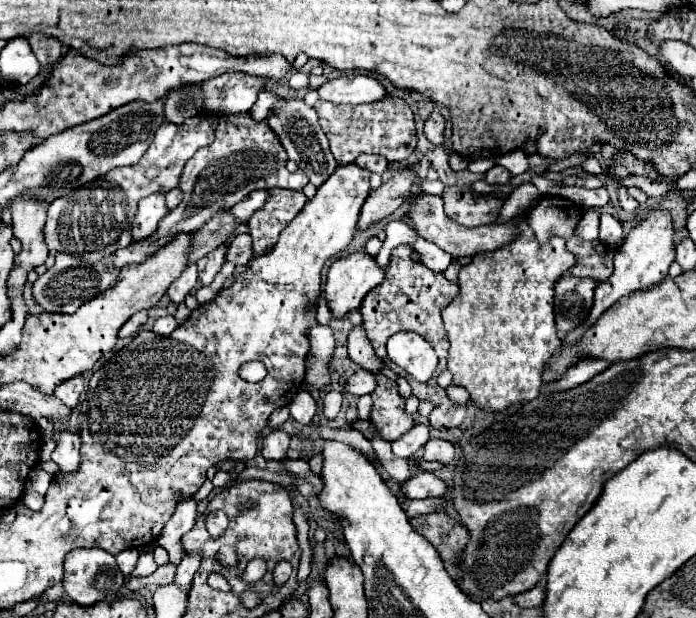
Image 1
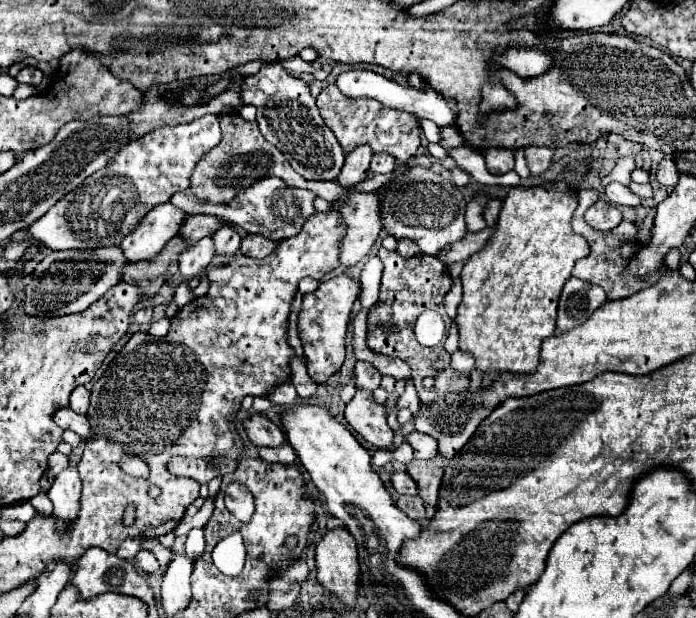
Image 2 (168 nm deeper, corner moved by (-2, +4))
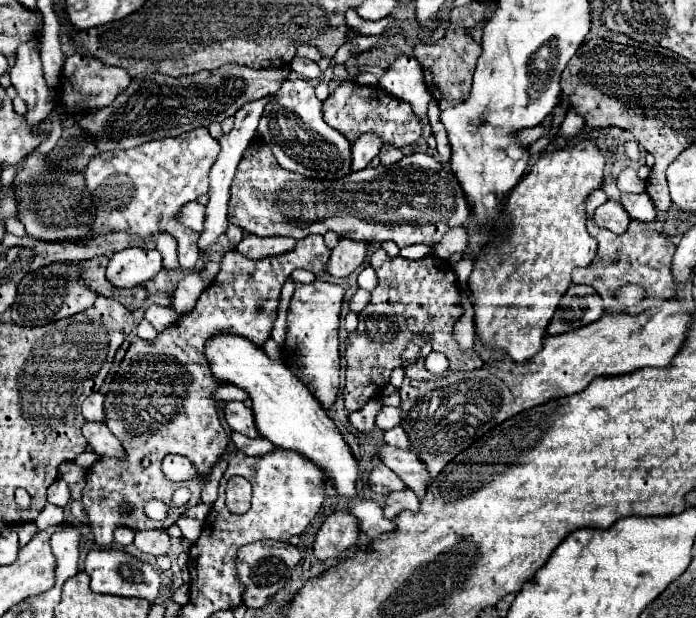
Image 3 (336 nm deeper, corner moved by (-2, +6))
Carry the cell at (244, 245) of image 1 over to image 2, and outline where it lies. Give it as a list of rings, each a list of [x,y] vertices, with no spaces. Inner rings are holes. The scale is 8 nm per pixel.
[[[248,234],[246,238],[242,238],[242,244],[240,244],[240,252],[244,256],[252,256],[252,258],[264,258],[268,256],[272,250],[274,250],[276,242],[264,238],[264,236],[254,236],[254,234]]]

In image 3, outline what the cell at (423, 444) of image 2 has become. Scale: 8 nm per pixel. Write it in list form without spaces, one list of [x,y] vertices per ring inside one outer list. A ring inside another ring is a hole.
[[[396,426],[396,428],[386,430],[386,432],[384,432],[384,442],[386,442],[388,446],[402,448],[402,450],[410,450],[410,448],[412,448],[412,446],[410,446],[410,440],[408,440],[408,436],[406,436],[406,432],[404,432],[402,426]]]

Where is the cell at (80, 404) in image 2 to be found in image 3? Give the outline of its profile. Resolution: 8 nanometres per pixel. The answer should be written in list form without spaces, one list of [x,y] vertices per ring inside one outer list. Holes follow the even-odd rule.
[[[90,394],[82,404],[82,414],[88,422],[104,422],[104,394]]]

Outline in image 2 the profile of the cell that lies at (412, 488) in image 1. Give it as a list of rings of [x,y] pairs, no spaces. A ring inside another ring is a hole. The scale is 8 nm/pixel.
[[[394,472],[392,474],[392,486],[396,488],[398,494],[412,494],[412,496],[418,494],[418,490],[412,482],[412,476],[408,472]]]

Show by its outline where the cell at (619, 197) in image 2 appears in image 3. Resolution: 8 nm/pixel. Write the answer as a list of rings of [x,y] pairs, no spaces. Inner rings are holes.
[[[622,194],[620,202],[632,220],[640,222],[656,220],[656,206],[648,194]]]

